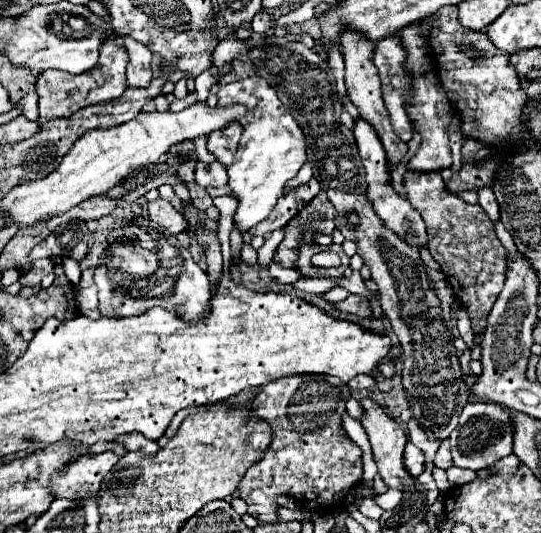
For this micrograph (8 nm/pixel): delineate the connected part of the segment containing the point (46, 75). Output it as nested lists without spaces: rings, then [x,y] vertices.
[[[106,40],[100,48],[100,58],[98,64],[78,76],[72,76],[68,72],[58,72],[58,70],[46,70],[38,76],[36,82],[36,92],[38,92],[38,106],[40,106],[40,118],[42,120],[52,120],[52,118],[66,118],[76,114],[78,110],[98,104],[98,102],[108,102],[114,98],[120,98],[122,92],[126,90],[126,66],[128,66],[128,52],[124,46],[118,46],[114,40]]]

